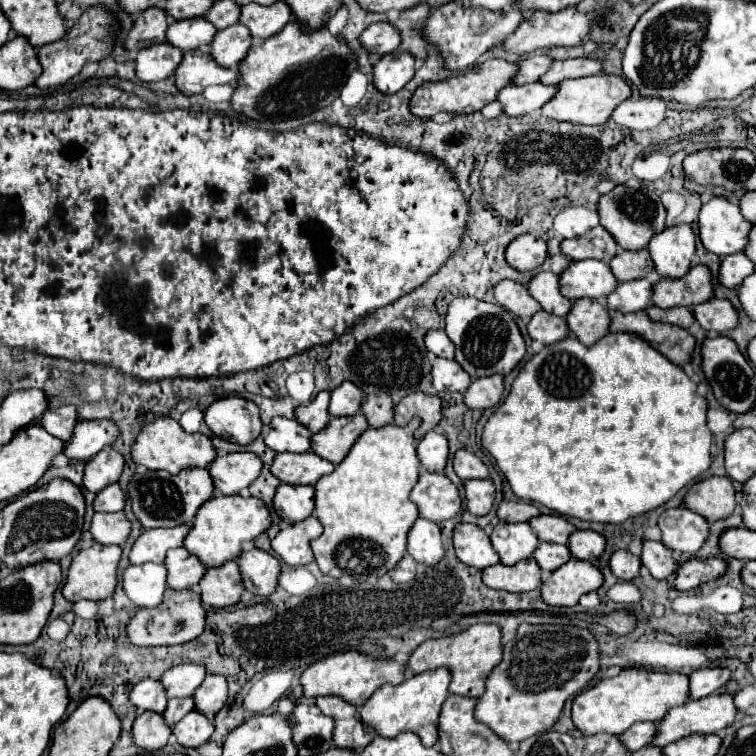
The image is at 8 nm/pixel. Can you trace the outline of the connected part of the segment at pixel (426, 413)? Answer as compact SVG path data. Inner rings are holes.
M416 391L416 393L406 395L404 399L400 399L400 403L394 407L394 423L400 425L400 427L408 425L410 419L416 417L416 415L422 419L422 427L416 431L416 439L420 441L442 419L440 397Z

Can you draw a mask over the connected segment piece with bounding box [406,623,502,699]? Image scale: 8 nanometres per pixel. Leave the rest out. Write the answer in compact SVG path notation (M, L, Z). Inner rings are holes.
M486 623L472 625L468 631L458 633L458 635L448 635L442 639L428 639L412 651L406 663L406 675L418 675L428 669L446 667L450 669L450 675L452 675L452 683L448 691L454 695L478 699L484 693L484 679L488 677L488 671L492 671L496 661L500 661L500 655L502 655L500 639L502 639L500 629L496 625L486 625Z

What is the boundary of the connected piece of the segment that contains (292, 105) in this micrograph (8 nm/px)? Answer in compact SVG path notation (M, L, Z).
M292 19L278 35L272 35L270 39L264 39L262 43L254 43L250 47L250 51L238 65L240 79L232 93L230 105L236 113L254 121L286 121L310 115L316 109L328 107L338 97L340 87L346 83L352 71L350 57L352 57L350 47L346 47L346 43L340 43L334 35L330 35L326 27L314 33L306 33L300 31L300 25Z

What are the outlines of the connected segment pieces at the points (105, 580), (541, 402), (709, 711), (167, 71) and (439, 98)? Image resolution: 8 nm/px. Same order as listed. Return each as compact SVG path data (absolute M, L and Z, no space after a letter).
M94 543L88 549L82 549L68 571L68 579L62 587L62 595L76 603L80 599L108 599L116 589L116 571L120 563L122 549L118 545L100 545Z
M608 333L604 339L594 343L592 347L584 347L574 335L564 341L552 343L536 353L514 379L512 391L506 397L504 405L496 409L496 413L488 419L484 433L482 433L482 447L496 459L498 467L506 475L512 491L526 501L542 503L544 507L558 511L568 517L578 517L584 521L598 521L598 523L622 523L628 517L636 517L640 513L652 511L672 499L682 487L702 475L710 463L710 445L712 433L706 427L706 409L708 401L696 393L696 383L674 363L670 363L660 351L656 351L648 341L632 333Z
M724 693L724 695L708 695L704 699L698 699L698 701L692 701L692 703L684 703L680 707L674 707L670 709L662 721L658 721L658 729L656 729L656 735L654 739L648 743L652 747L664 747L672 741L678 741L682 737L688 737L692 733L702 733L702 735L708 735L708 733L718 733L722 729L726 729L740 713L736 711L734 703L732 703L732 695Z
M156 43L146 49L142 49L136 55L136 77L144 83L154 83L160 79L166 79L176 69L176 63L180 63L182 51L168 47L168 43Z
M488 59L480 65L474 65L470 71L450 77L440 83L424 83L420 85L412 99L410 99L410 111L416 117L432 119L436 113L456 113L456 115L468 115L474 111L480 111L484 105L492 103L498 95L498 91L508 85L508 79L512 77L512 71L516 71L514 63L508 63L504 59Z

